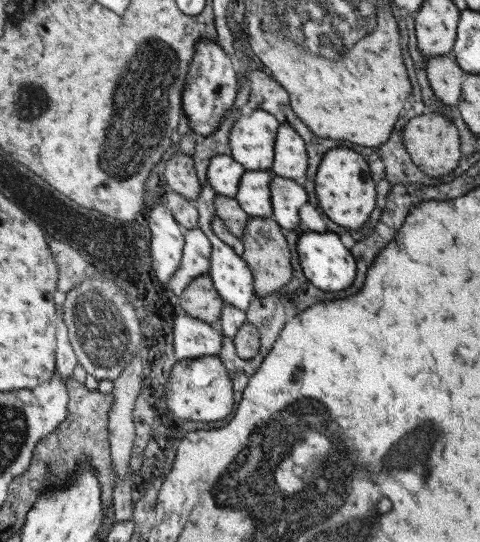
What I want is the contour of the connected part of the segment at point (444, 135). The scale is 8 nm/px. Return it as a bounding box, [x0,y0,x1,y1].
[403,113,461,177]

